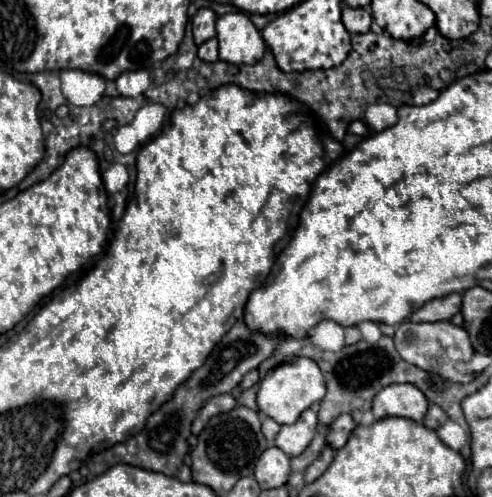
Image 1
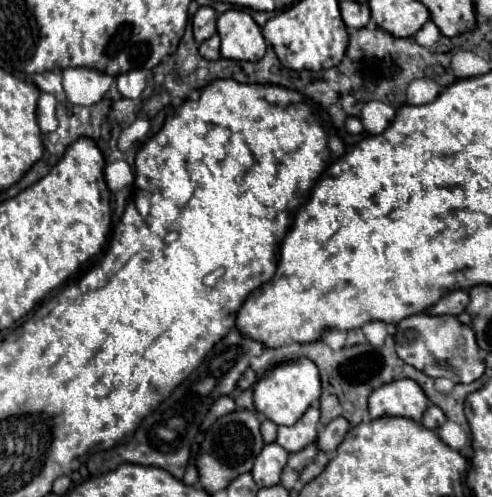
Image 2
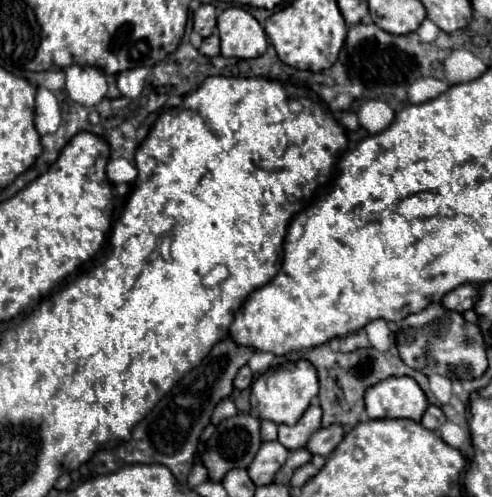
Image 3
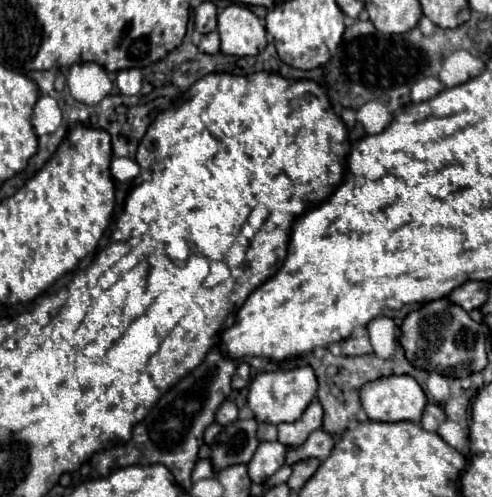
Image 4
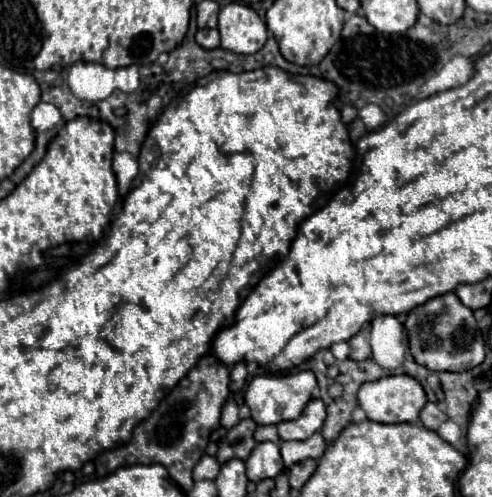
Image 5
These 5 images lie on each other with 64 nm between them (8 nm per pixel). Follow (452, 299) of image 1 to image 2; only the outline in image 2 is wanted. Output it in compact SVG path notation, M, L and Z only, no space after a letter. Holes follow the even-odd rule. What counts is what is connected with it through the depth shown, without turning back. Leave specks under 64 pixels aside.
M456 290L456 292L450 292L448 296L440 298L434 306L428 308L428 312L432 314L462 314L468 306L468 292L466 290Z

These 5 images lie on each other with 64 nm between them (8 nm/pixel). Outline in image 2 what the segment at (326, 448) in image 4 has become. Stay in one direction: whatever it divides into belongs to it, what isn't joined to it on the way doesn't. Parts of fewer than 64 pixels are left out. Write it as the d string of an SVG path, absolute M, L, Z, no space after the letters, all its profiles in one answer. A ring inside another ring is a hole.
M344 418L332 420L328 426L324 426L324 430L318 432L318 440L316 440L318 450L332 454L338 448L338 444L344 440L346 432L348 432L348 422Z

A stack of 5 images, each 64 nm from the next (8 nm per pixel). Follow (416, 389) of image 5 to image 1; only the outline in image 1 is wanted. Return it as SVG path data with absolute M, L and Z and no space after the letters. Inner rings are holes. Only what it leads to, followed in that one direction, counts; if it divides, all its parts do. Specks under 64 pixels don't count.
M390 384L388 388L382 388L372 402L376 420L386 416L402 416L414 422L422 422L426 410L428 400L414 384Z

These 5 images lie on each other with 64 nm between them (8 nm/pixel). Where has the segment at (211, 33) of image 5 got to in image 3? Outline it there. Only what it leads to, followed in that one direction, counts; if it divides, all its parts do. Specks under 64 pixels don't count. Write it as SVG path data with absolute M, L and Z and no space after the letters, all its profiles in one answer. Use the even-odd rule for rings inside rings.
M212 34L212 36L208 36L208 38L202 40L200 54L204 54L204 56L218 56L218 54L220 54L220 40L218 40L218 34Z

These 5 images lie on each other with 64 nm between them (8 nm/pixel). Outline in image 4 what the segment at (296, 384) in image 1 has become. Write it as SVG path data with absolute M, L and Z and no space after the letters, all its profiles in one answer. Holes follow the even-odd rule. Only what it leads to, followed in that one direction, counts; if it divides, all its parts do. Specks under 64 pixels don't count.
M310 366L294 368L294 370L276 370L276 372L262 372L256 374L256 378L250 382L248 390L248 406L254 412L254 418L258 422L268 424L282 424L282 422L294 422L302 416L306 406L316 396L316 376Z

